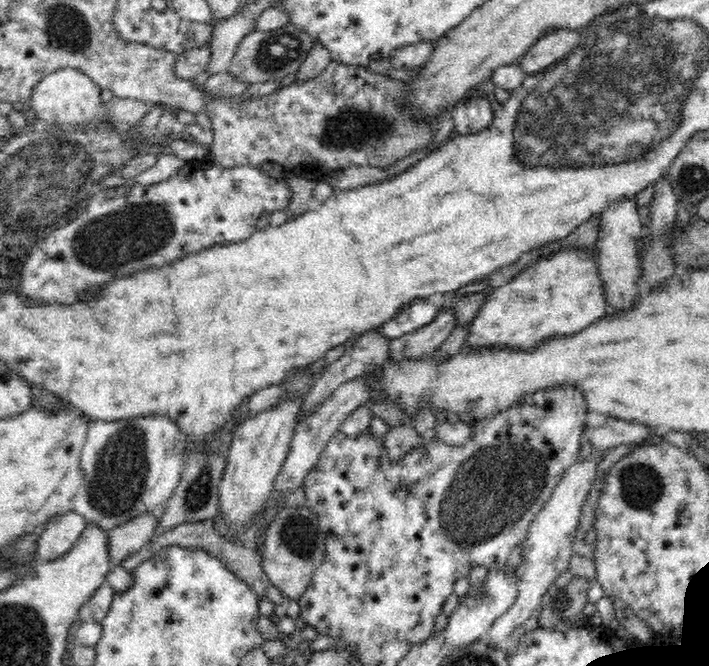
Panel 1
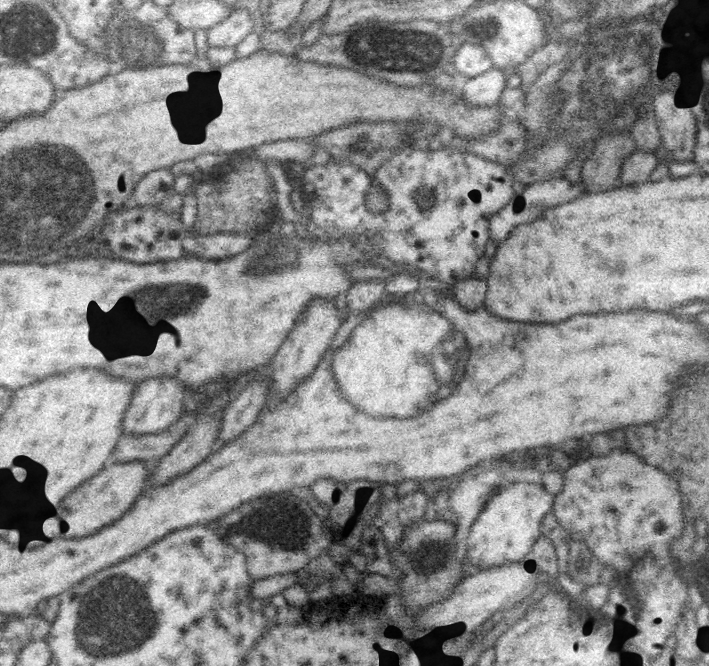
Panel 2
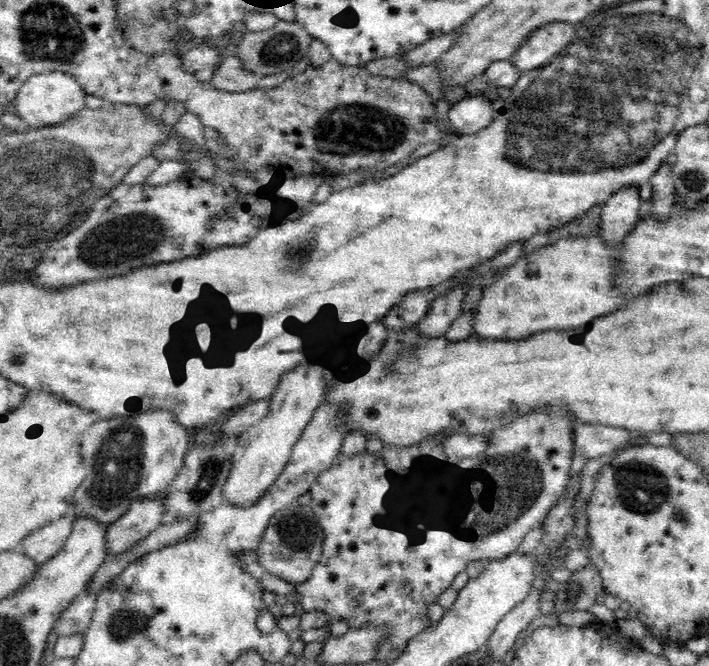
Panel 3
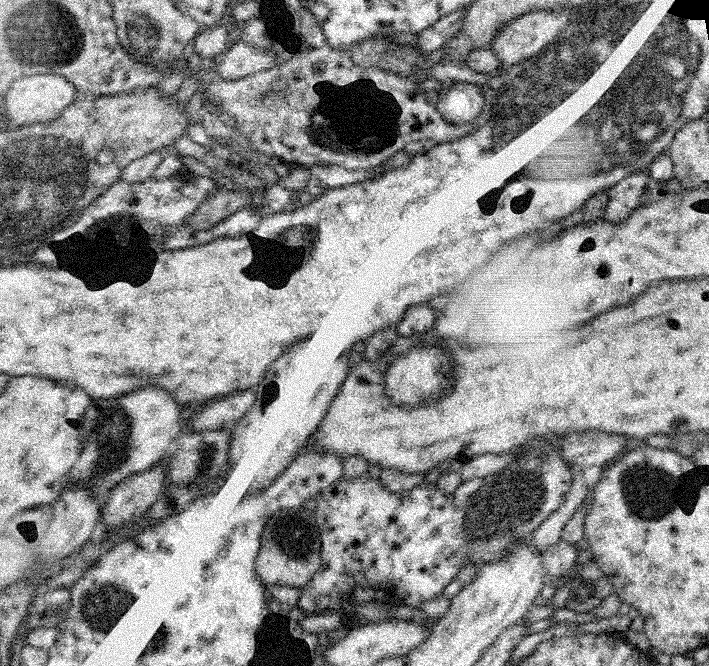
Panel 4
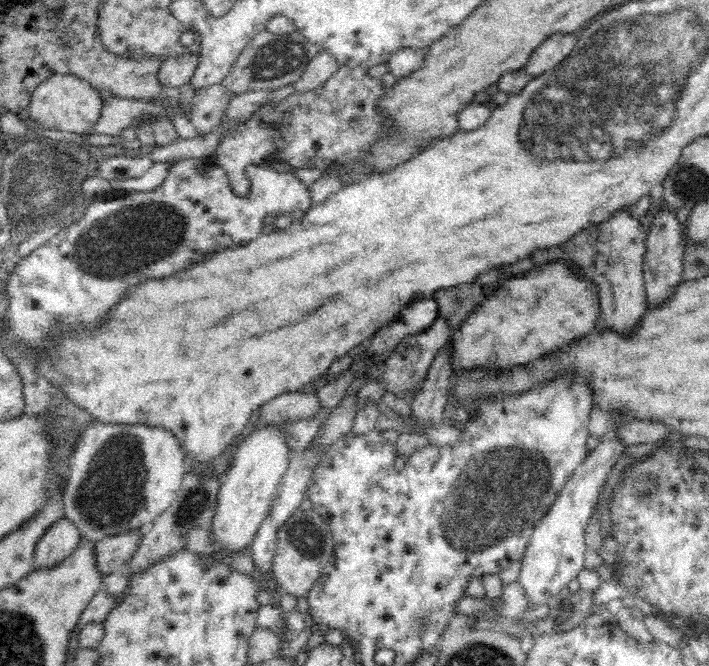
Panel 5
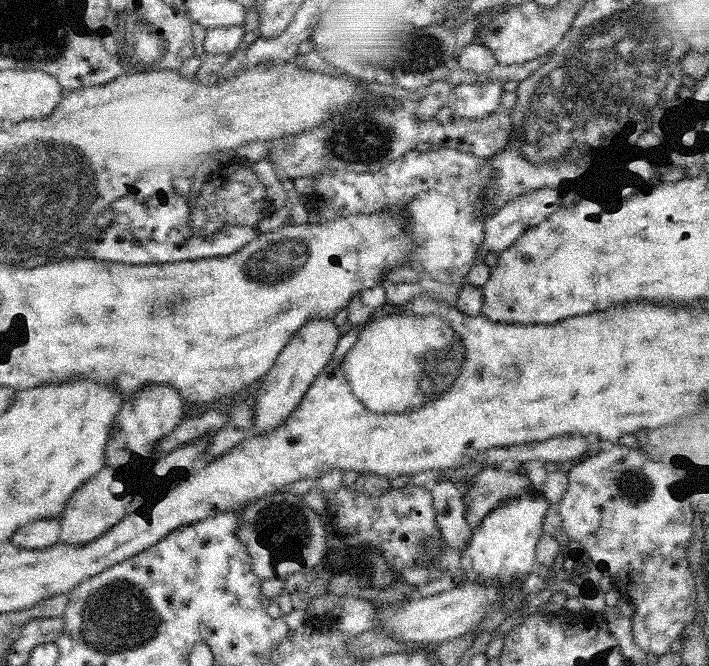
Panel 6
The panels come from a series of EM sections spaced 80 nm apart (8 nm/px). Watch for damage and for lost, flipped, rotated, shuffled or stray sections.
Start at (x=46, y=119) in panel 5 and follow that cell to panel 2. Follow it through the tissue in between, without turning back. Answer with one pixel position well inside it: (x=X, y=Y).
(x=7, y=92)

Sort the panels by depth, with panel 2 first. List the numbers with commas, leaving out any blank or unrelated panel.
2, 6, 4, 3, 1, 5

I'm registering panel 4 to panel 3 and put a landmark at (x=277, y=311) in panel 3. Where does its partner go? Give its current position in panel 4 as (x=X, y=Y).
(x=277, y=300)

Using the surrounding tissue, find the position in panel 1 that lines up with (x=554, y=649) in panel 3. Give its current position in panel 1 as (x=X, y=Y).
(x=546, y=651)

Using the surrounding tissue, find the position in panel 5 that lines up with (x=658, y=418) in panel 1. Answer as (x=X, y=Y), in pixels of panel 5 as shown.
(x=657, y=421)

